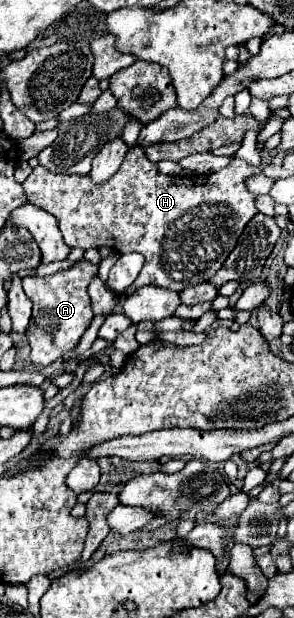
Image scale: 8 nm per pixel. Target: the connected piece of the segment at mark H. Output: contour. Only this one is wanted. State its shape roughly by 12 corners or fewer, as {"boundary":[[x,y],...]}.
{"boundary":[[143,147],[101,185],[37,165],[69,247],[145,255],[127,293],[209,281],[257,213],[233,159],[173,179]]}

